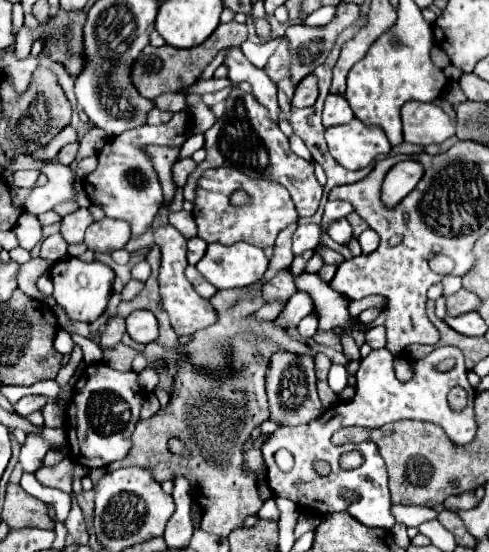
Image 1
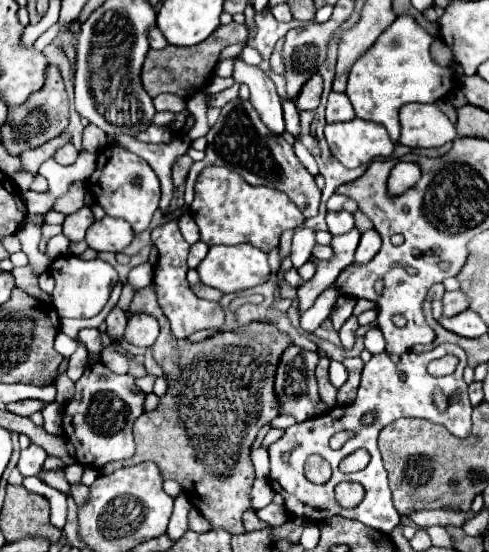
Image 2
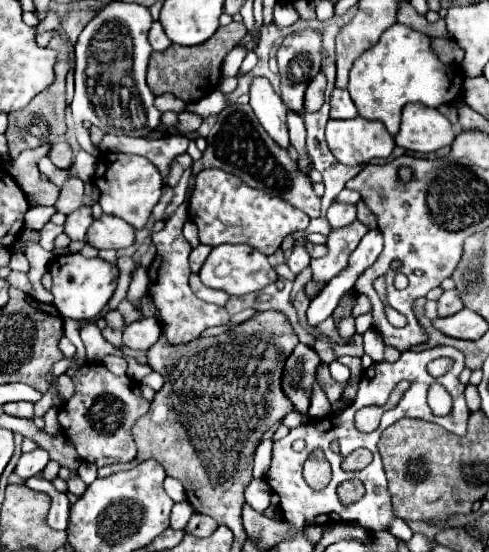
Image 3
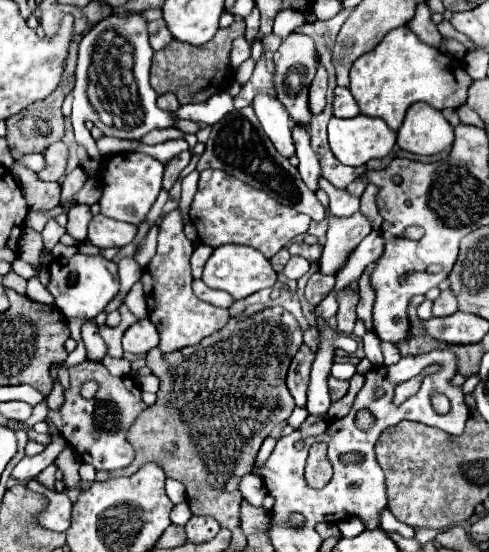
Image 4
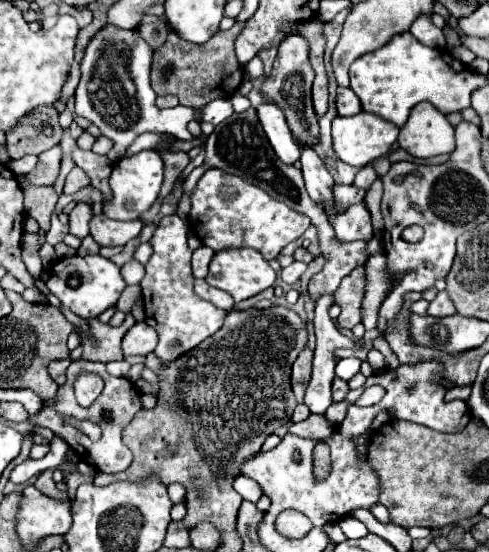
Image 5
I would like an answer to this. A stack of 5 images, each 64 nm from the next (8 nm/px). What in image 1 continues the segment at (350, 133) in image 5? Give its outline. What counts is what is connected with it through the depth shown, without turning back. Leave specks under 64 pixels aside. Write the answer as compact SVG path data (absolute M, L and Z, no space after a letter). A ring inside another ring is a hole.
M358 118L348 124L326 128L326 142L330 154L348 170L360 170L392 150L384 130L366 126Z

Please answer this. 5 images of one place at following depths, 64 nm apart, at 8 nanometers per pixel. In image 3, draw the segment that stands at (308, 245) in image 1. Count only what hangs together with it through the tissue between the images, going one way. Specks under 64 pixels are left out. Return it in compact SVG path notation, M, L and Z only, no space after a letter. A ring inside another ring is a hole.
M306 238L296 240L296 244L294 244L294 252L292 252L290 258L288 258L288 268L290 268L290 272L292 272L294 276L298 276L304 268L310 266L310 256L308 256L308 252L306 252L304 246L302 246L304 242L306 242Z

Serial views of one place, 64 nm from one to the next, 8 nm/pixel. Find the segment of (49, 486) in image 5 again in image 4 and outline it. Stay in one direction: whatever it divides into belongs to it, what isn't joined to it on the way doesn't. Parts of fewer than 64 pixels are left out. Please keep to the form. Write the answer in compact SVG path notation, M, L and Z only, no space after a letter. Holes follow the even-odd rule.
M52 464L52 466L48 466L46 470L42 470L42 472L36 476L36 480L38 480L42 486L54 490L54 472L56 472L56 466Z

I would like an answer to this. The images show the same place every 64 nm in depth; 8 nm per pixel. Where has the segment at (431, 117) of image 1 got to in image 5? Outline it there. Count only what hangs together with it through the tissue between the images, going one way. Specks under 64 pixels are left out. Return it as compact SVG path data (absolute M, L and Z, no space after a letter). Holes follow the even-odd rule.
M420 102L412 108L408 122L400 128L398 142L400 148L416 158L452 154L456 148L454 126L428 102Z

